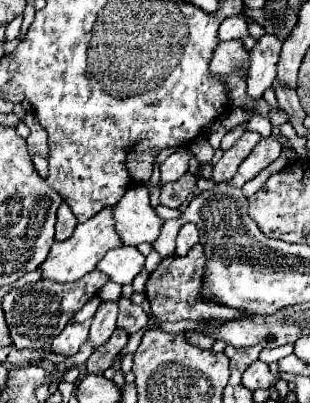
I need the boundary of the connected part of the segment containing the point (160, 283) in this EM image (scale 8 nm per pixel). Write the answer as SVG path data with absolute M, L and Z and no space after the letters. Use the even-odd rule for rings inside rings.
M197 244L185 258L165 258L159 268L149 276L147 280L147 300L151 304L151 316L161 320L161 322L177 322L177 320L203 320L203 322L213 322L213 324L225 324L231 320L241 320L245 318L245 312L235 310L235 308L225 308L223 304L215 300L201 298L201 286L203 286L203 274L205 274L205 254L203 246Z

